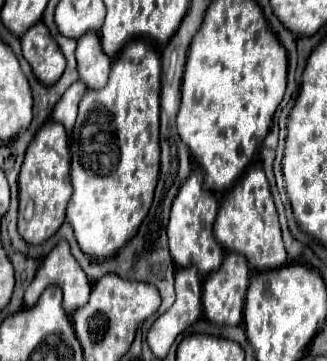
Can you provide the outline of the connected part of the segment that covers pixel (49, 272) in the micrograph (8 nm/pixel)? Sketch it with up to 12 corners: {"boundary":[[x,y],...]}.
{"boundary":[[66,239],[46,255],[24,293],[34,307],[48,285],[68,315],[88,301],[90,281]]}

